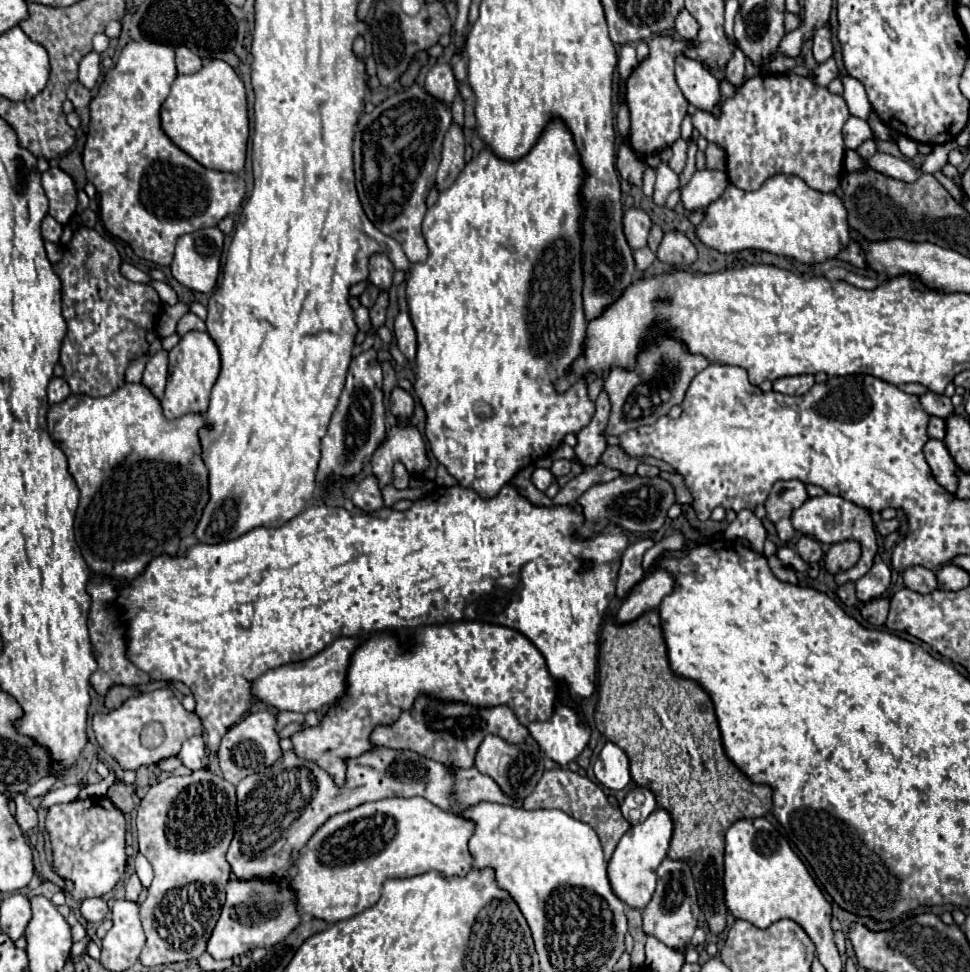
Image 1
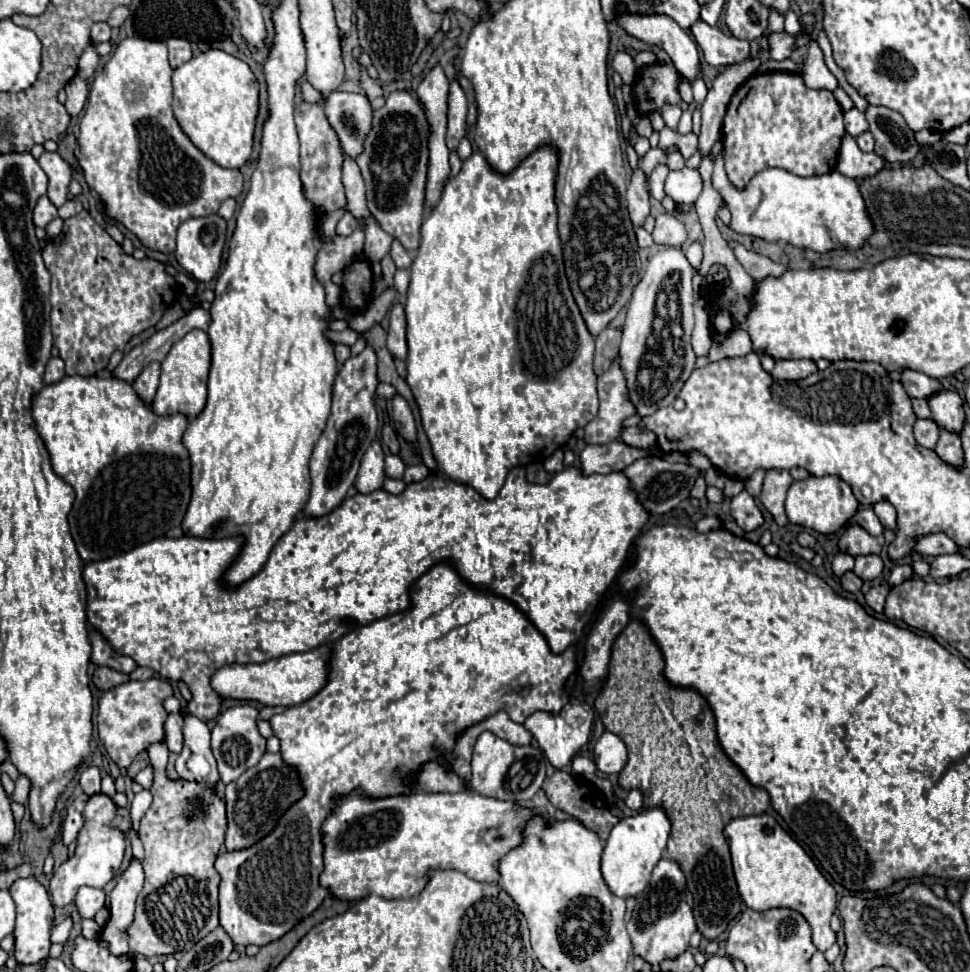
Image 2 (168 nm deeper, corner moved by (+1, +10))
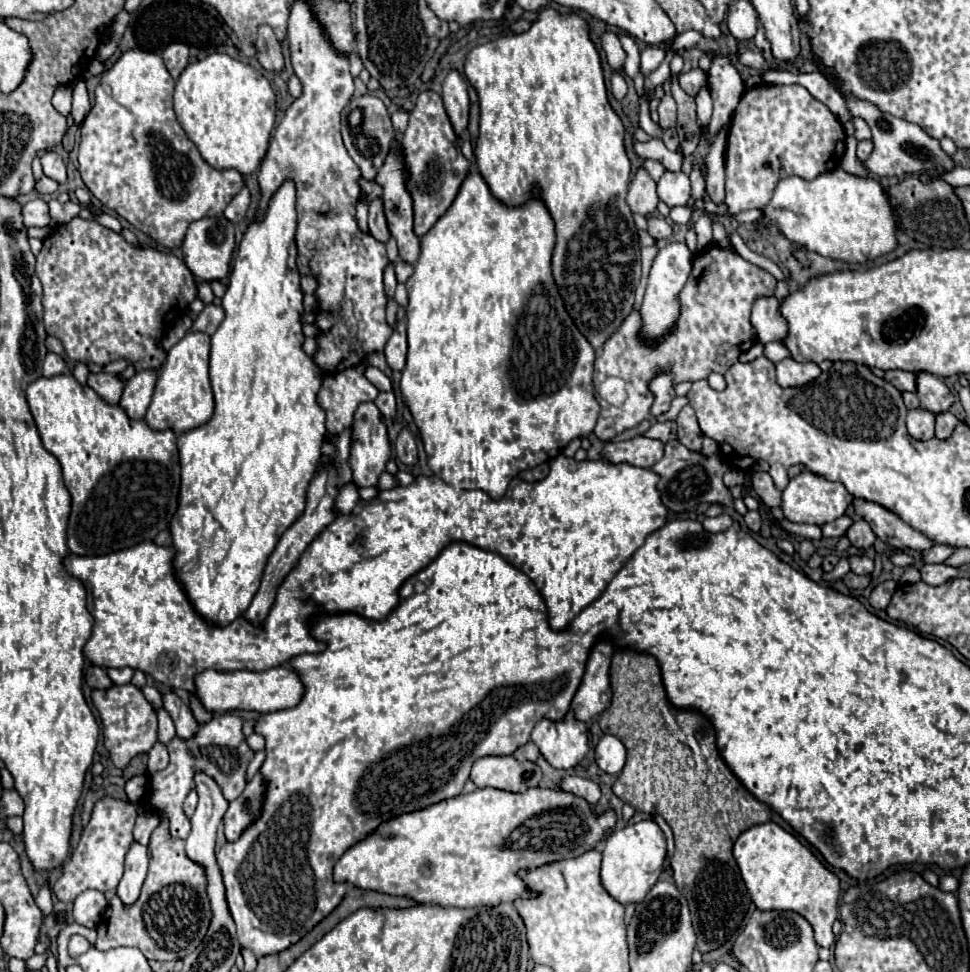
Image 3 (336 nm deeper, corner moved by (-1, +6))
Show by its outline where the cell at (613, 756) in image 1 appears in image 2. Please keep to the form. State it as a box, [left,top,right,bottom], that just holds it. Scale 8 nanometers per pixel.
[593,730,627,774]

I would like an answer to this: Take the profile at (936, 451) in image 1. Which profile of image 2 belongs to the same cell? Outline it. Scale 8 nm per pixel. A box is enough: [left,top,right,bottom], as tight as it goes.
[913,418,939,450]

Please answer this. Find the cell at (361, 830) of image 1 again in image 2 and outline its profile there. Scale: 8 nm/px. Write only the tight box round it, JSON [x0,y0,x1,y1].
[321,790,537,900]

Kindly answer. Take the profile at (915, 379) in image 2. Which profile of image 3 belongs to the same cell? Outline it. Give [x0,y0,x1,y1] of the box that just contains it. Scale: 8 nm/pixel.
[885,370,917,392]

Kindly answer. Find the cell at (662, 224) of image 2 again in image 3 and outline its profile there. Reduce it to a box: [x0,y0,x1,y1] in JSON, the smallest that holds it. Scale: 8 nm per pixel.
[647,216,673,240]

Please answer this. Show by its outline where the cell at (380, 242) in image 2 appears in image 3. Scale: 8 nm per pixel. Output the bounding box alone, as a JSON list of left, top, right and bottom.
[369,198,391,242]

